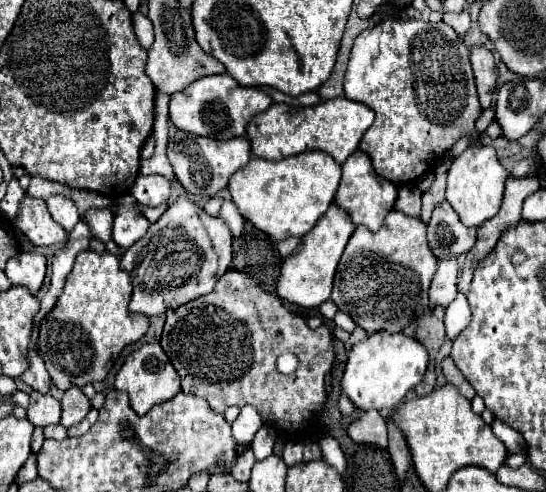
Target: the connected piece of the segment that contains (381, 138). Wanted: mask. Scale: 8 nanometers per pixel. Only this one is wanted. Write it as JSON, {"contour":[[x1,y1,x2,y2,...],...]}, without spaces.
{"contour":[[385,19,373,29,363,31,351,49,349,67,345,73,345,97,357,103,367,105,375,111,375,121,363,135,359,149,367,153,373,161,373,169,383,179,405,185,399,187,395,211,401,211,409,217,419,217,421,211,421,189,415,183,419,177,427,175,437,167,443,155,461,139,469,137,471,145,481,145,481,133,475,129,475,121,481,115,475,79,469,63,469,49,463,39,443,21,399,21]]}

